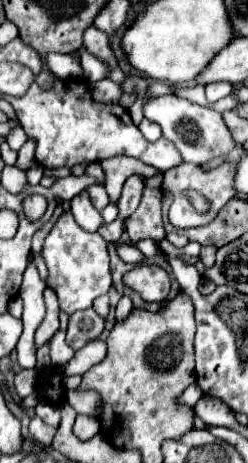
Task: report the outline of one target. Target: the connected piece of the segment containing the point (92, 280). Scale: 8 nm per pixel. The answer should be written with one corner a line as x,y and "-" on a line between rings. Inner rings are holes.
63,214
49,236
45,238
43,246
43,260
49,270
47,286
51,286
59,298
59,306
69,316
77,310
85,310
93,306
93,300
105,296
111,286
111,270
109,270
109,254
107,242
99,234
85,232
71,214
-
75,276
75,278
73,278

